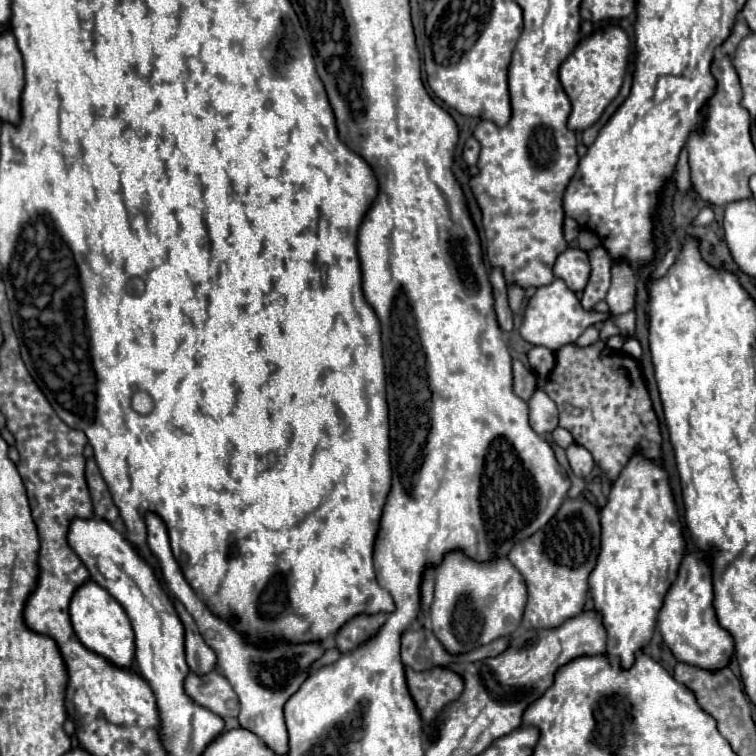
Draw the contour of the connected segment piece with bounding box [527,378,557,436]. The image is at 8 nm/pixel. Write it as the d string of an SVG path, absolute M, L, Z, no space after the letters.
M539 378L539 388L537 388L537 392L531 396L531 400L527 404L529 404L529 410L531 410L531 414L529 414L531 428L537 434L545 436L545 434L551 434L557 428L557 406L543 392L541 384L543 384L543 378Z

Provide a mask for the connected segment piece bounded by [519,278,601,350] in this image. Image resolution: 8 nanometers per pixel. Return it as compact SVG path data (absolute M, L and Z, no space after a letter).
M557 278L547 286L539 286L537 292L529 298L519 334L523 340L527 340L535 346L545 346L549 350L557 350L559 346L575 342L585 332L587 326L591 326L599 320L601 320L601 316L587 312L581 306L581 302L577 300L577 296L567 288L567 284Z

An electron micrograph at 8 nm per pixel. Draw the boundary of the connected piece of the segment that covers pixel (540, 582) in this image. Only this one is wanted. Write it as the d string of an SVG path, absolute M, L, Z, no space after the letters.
M579 494L561 504L555 522L551 520L529 540L515 544L513 552L509 552L509 560L521 572L529 596L521 622L525 630L557 628L565 620L583 612L587 600L587 578L599 556L599 536L599 508L595 508L585 494Z

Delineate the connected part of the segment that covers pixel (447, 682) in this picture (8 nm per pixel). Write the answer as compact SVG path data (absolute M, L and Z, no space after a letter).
M407 668L407 682L411 696L427 724L425 732L431 732L431 724L439 716L445 704L457 700L463 692L463 680L449 668L431 668L425 672L413 672Z

